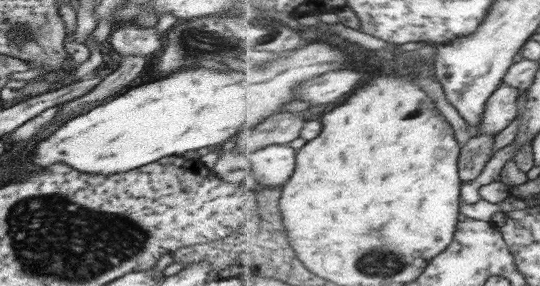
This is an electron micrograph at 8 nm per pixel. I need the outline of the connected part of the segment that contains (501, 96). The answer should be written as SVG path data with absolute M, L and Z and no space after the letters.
M502 84L487 101L480 135L498 135L519 116L522 90L510 84Z

